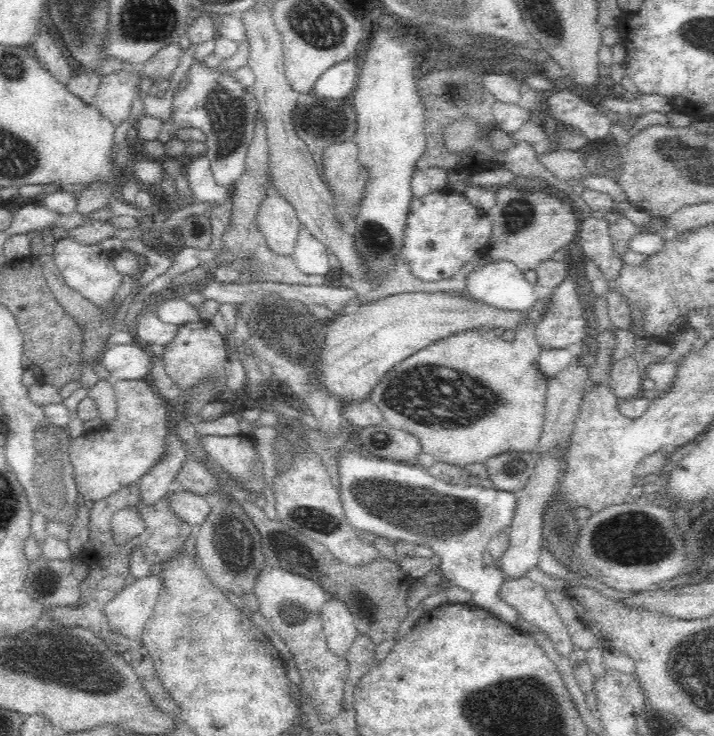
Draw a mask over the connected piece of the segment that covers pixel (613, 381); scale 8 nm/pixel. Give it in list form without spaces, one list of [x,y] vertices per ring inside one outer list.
[[[626,356],[618,362],[614,362],[614,370],[610,376],[610,390],[612,396],[616,396],[618,400],[628,400],[632,396],[642,396],[642,376],[638,372],[638,358],[634,356]]]

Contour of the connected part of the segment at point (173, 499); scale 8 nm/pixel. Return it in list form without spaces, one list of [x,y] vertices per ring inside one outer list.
[[[174,488],[166,494],[166,506],[178,520],[182,520],[182,524],[192,526],[196,530],[204,524],[210,514],[210,506],[206,504],[204,496],[196,496],[180,488]]]

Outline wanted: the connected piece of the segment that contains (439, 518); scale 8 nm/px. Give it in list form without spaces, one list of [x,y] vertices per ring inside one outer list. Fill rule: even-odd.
[[[344,452],[338,460],[338,474],[342,478],[340,482],[340,496],[342,496],[342,506],[346,512],[348,522],[362,534],[378,534],[382,538],[394,540],[394,542],[410,542],[416,546],[426,546],[434,554],[440,556],[444,580],[450,580],[454,586],[460,586],[470,592],[472,600],[470,604],[488,612],[494,616],[498,622],[506,624],[508,628],[526,632],[526,624],[520,618],[518,610],[502,600],[502,584],[504,584],[504,574],[498,568],[490,568],[484,562],[484,554],[488,550],[488,542],[506,526],[512,524],[516,506],[518,506],[518,494],[510,492],[500,492],[496,488],[482,488],[482,486],[450,486],[446,482],[440,482],[426,474],[426,468],[422,464],[402,464],[402,462],[390,462],[382,460],[376,456],[364,456],[356,452]]]

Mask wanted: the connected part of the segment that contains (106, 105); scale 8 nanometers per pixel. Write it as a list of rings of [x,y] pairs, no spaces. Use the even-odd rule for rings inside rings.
[[[132,66],[102,76],[100,88],[94,96],[94,104],[102,110],[106,118],[114,122],[116,128],[130,118],[132,102],[136,100],[136,84],[140,82],[140,72],[142,66]]]

